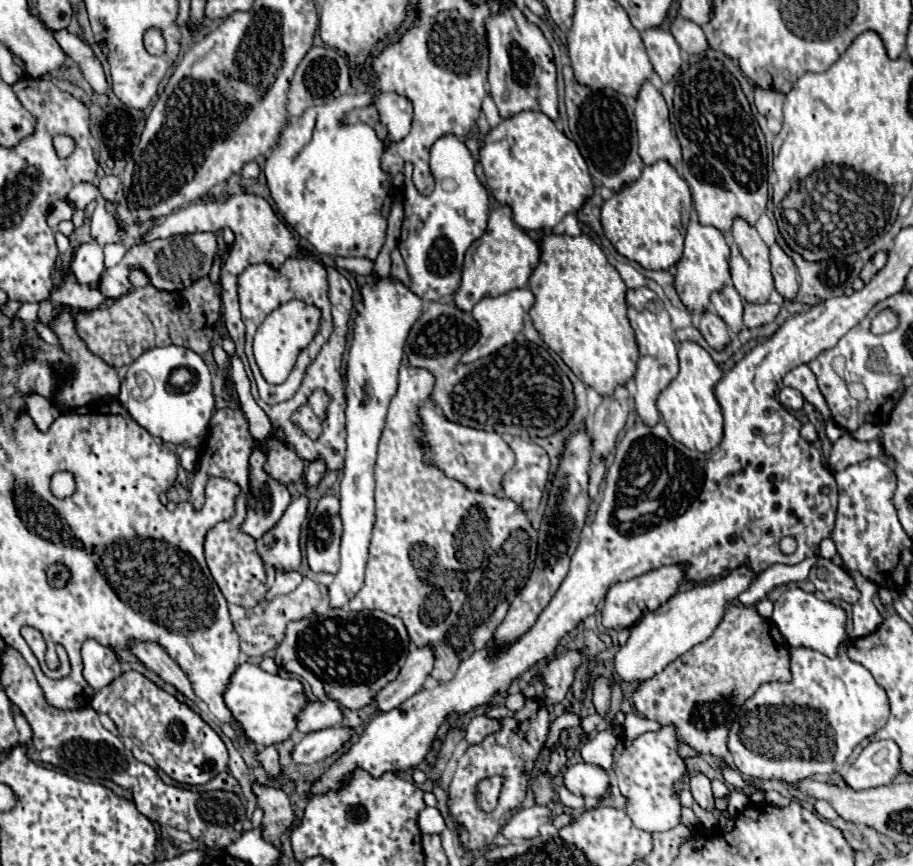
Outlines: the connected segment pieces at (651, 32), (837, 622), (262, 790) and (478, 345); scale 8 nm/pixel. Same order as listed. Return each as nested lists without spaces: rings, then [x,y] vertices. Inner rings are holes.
[[[649,28],[643,34],[643,42],[647,48],[647,56],[655,68],[655,72],[661,76],[663,82],[669,82],[679,66],[681,66],[681,48],[675,44],[675,38],[671,32],[663,28]]]
[[[801,588],[785,590],[777,600],[773,608],[775,626],[783,634],[783,638],[789,642],[789,646],[805,646],[811,650],[817,650],[825,656],[835,656],[837,648],[843,640],[847,640],[845,634],[845,610],[833,606],[827,600],[819,600],[815,594],[803,592]]]
[[[253,782],[251,790],[255,794],[257,808],[263,810],[263,822],[261,822],[263,838],[283,834],[293,824],[295,818],[287,794],[281,788],[263,786],[259,782]]]
[[[517,288],[517,290],[511,290],[497,298],[483,298],[471,312],[475,322],[479,324],[479,340],[473,344],[473,348],[469,348],[461,356],[461,364],[471,364],[483,356],[497,352],[503,346],[511,344],[515,340],[515,336],[523,330],[523,314],[527,314],[527,310],[533,306],[533,300],[535,298],[529,288]]]

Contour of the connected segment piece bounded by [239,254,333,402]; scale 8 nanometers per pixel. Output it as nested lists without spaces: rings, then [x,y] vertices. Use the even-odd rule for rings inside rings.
[[[305,254],[305,256],[299,256],[299,258],[287,258],[281,268],[273,268],[271,264],[255,264],[251,268],[247,268],[241,276],[239,276],[239,304],[241,304],[241,316],[243,316],[243,322],[247,326],[247,342],[245,342],[245,354],[249,358],[249,366],[253,370],[253,376],[255,376],[255,382],[257,382],[257,388],[259,388],[259,396],[265,400],[265,402],[283,402],[283,400],[289,400],[297,388],[299,388],[299,382],[303,380],[303,370],[305,366],[317,356],[319,348],[323,344],[329,342],[331,334],[333,334],[333,318],[331,318],[331,302],[329,302],[329,284],[327,284],[327,268],[323,264],[323,260],[315,254]],[[293,298],[299,298],[303,302],[309,302],[309,304],[315,304],[321,312],[323,312],[323,318],[321,318],[321,328],[319,328],[319,334],[315,336],[315,340],[301,352],[297,358],[295,368],[293,372],[289,374],[289,378],[279,384],[279,386],[273,386],[273,384],[267,384],[253,360],[253,352],[251,352],[251,342],[253,342],[253,336],[255,336],[255,330],[257,326],[263,322],[263,318],[267,314],[271,314],[279,304],[281,300],[289,302]]]

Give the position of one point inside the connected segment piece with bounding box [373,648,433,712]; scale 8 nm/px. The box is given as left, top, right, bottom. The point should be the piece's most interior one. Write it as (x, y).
(417, 667)

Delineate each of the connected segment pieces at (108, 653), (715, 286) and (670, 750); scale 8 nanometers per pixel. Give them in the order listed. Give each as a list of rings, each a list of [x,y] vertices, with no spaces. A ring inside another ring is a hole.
[[[85,640],[81,646],[83,676],[93,690],[101,690],[121,674],[121,664],[113,648],[99,644],[97,640]]]
[[[689,222],[685,236],[685,250],[677,262],[675,290],[683,304],[693,312],[703,312],[709,306],[711,292],[723,288],[731,280],[729,276],[729,244],[725,234],[715,226],[703,226],[701,222]]]
[[[663,726],[659,732],[647,732],[635,740],[619,740],[613,760],[617,786],[627,798],[627,812],[637,828],[657,832],[669,830],[681,822],[679,796],[671,790],[673,782],[681,780],[685,774],[685,764],[677,754],[675,728]]]

